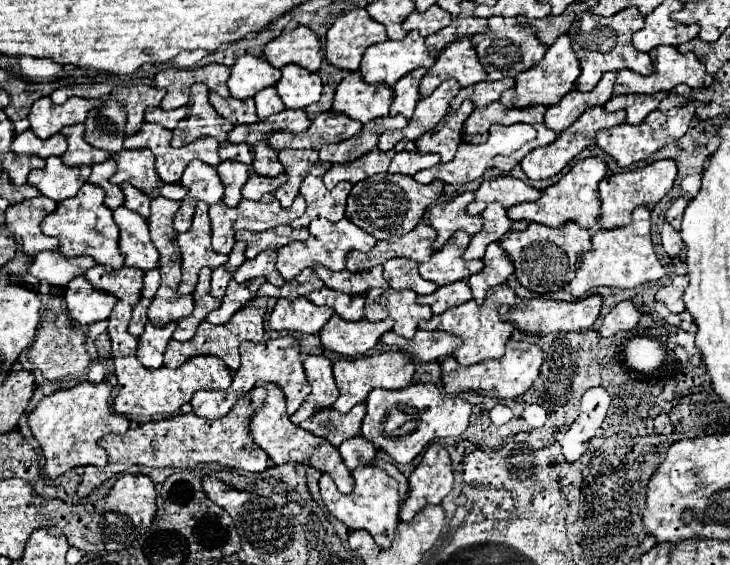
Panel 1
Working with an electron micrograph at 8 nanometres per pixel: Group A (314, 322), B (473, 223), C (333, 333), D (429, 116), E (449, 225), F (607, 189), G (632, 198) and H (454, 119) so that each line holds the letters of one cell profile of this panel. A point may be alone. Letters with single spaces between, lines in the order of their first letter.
A
B E
C
D
F G
H

